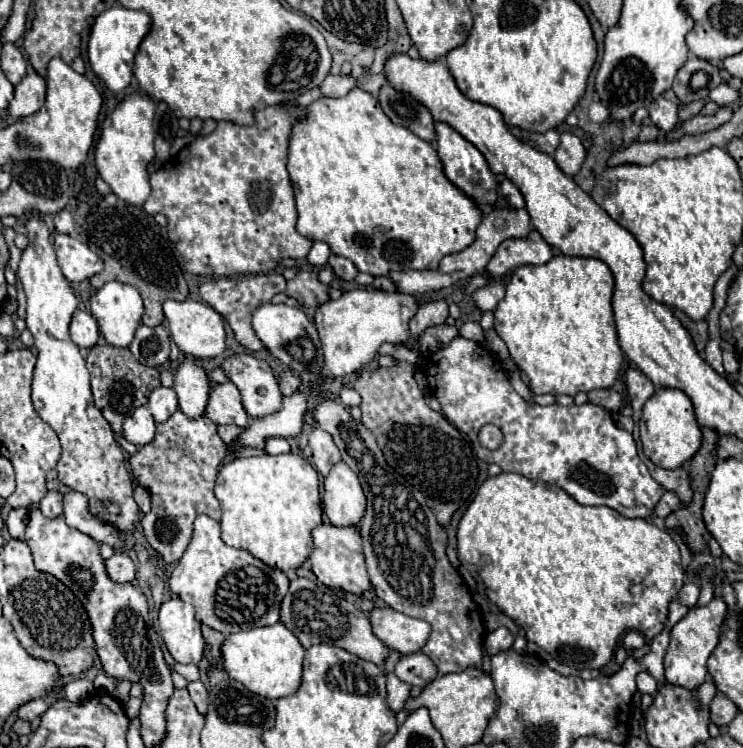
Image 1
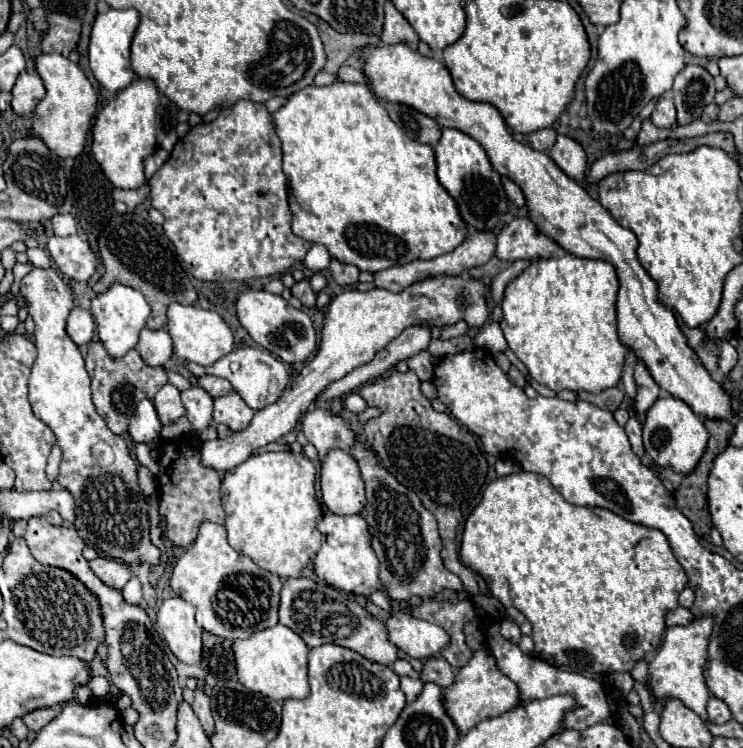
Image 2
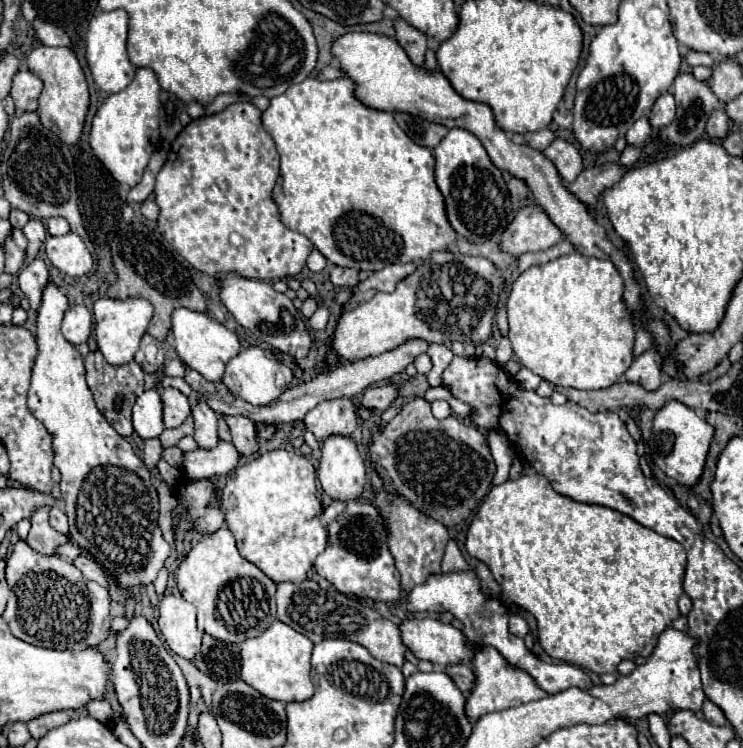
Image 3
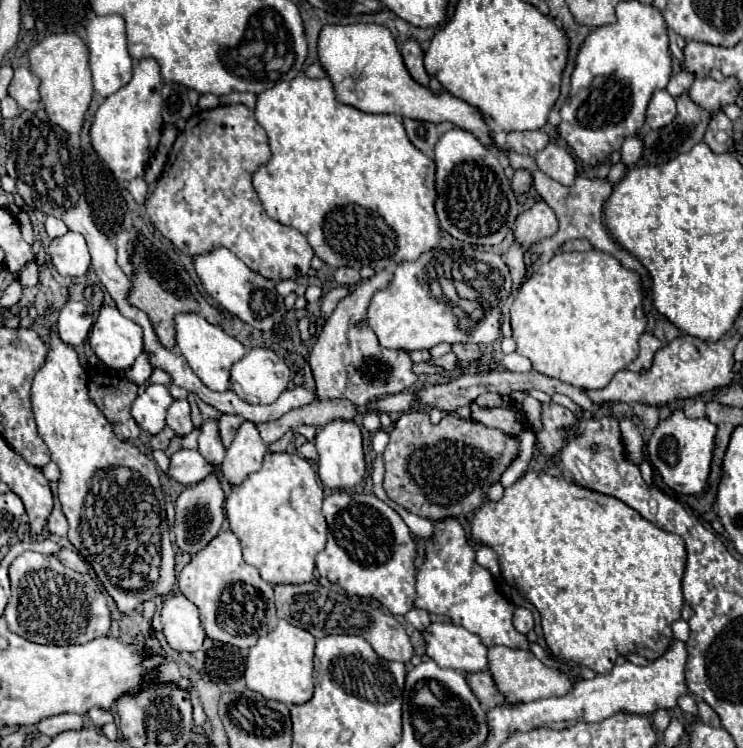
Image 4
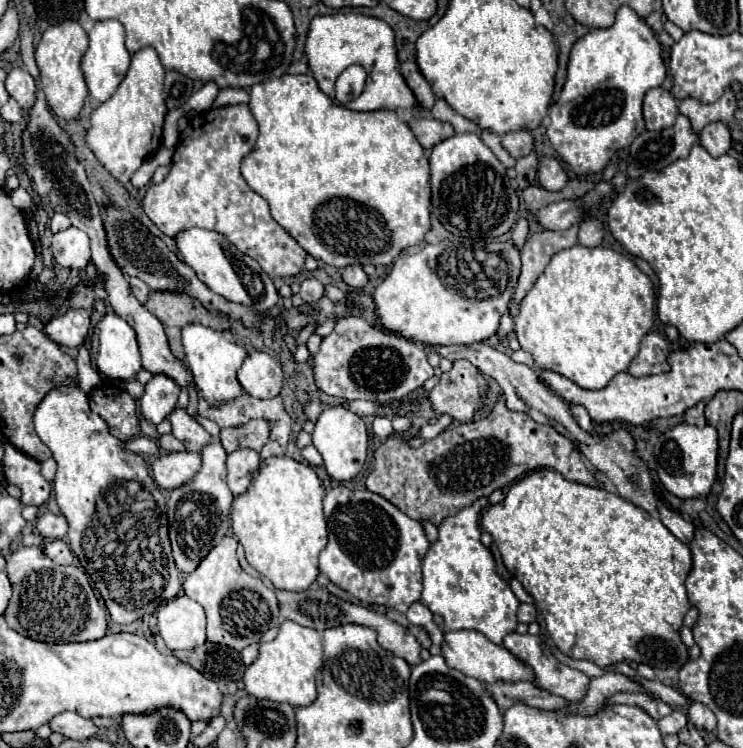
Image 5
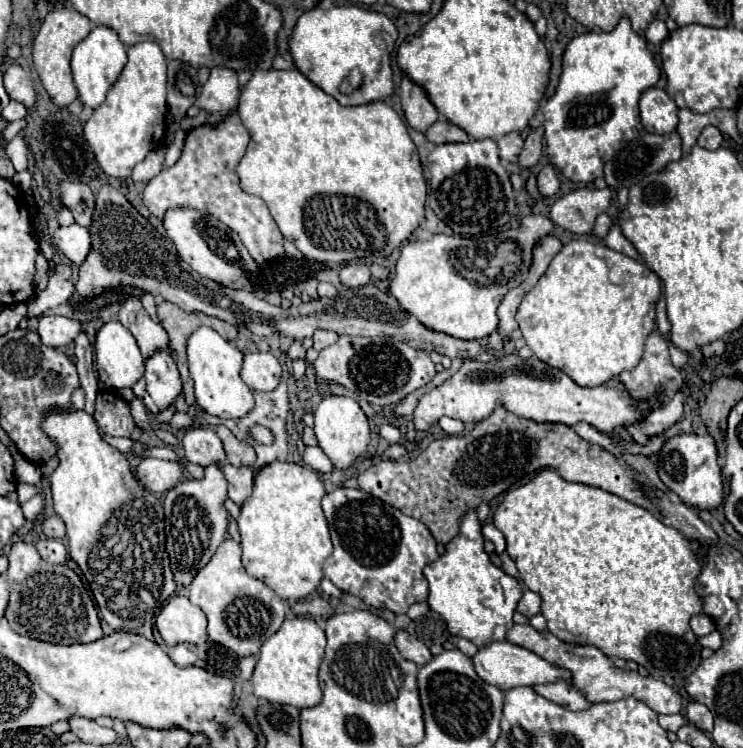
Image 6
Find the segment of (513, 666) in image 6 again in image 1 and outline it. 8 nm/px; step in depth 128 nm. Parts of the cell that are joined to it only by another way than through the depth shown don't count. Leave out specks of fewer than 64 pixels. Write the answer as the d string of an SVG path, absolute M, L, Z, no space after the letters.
M374 608L368 614L368 620L372 624L372 632L392 650L398 650L400 654L412 654L418 652L430 634L430 624L418 618L404 616L402 612L396 612L392 608Z

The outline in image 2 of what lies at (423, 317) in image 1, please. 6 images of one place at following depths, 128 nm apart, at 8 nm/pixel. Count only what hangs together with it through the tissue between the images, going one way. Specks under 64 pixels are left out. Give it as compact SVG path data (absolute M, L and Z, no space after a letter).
M416 324L406 328L398 338L394 338L384 350L380 350L372 362L352 370L348 376L344 376L342 380L332 382L322 394L320 398L330 400L330 398L340 398L348 392L352 392L354 388L360 388L364 382L380 376L382 372L394 368L396 362L406 360L410 356L416 356L418 352L426 350L430 344L430 336L432 334L432 326L426 324Z

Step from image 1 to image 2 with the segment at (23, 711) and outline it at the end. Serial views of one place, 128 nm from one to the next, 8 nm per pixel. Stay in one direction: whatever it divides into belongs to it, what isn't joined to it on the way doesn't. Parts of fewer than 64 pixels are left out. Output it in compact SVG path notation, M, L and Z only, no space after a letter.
M50 706L50 708L38 708L38 710L32 710L32 712L28 712L22 720L24 720L24 724L30 728L30 730L34 730L34 732L38 732L40 728L44 728L44 724L48 724L56 714L58 714L58 706Z

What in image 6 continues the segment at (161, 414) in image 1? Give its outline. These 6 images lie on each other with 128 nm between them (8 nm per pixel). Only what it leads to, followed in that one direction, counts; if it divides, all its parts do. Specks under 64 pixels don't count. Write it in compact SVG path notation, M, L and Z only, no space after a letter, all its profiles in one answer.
M192 428L184 434L182 446L186 452L186 458L194 464L200 464L202 468L218 462L224 464L224 448L220 444L220 438L210 428Z

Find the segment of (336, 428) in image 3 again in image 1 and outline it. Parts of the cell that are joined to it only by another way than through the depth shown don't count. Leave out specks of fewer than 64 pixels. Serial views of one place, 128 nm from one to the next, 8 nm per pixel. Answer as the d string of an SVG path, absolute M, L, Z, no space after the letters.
M312 428L310 436L308 436L308 444L314 452L312 462L318 468L318 472L322 476L328 476L328 472L332 470L332 466L340 460L340 452L336 448L336 444L332 442L332 436L328 436L328 432L320 430L320 428Z

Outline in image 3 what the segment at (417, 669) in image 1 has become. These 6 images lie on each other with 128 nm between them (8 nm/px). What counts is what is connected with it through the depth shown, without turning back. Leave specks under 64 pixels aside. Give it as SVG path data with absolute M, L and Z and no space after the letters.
M452 664L452 666L446 666L444 672L454 680L454 684L460 688L462 694L466 694L474 684L474 672L468 664Z

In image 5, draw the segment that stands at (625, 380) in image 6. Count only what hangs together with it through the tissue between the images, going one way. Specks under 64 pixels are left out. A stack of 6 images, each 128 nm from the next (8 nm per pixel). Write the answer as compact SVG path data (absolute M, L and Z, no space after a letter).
M648 332L642 338L642 346L638 356L632 360L628 372L632 376L646 376L646 374L660 374L668 370L666 356L670 352L668 338L660 332Z

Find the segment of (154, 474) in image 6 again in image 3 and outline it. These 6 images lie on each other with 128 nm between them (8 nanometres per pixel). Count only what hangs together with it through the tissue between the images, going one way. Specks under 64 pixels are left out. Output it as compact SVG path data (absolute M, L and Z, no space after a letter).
M220 440L210 450L198 448L194 452L186 452L180 468L192 480L216 478L216 476L228 476L238 466L238 460L240 452L230 442Z

